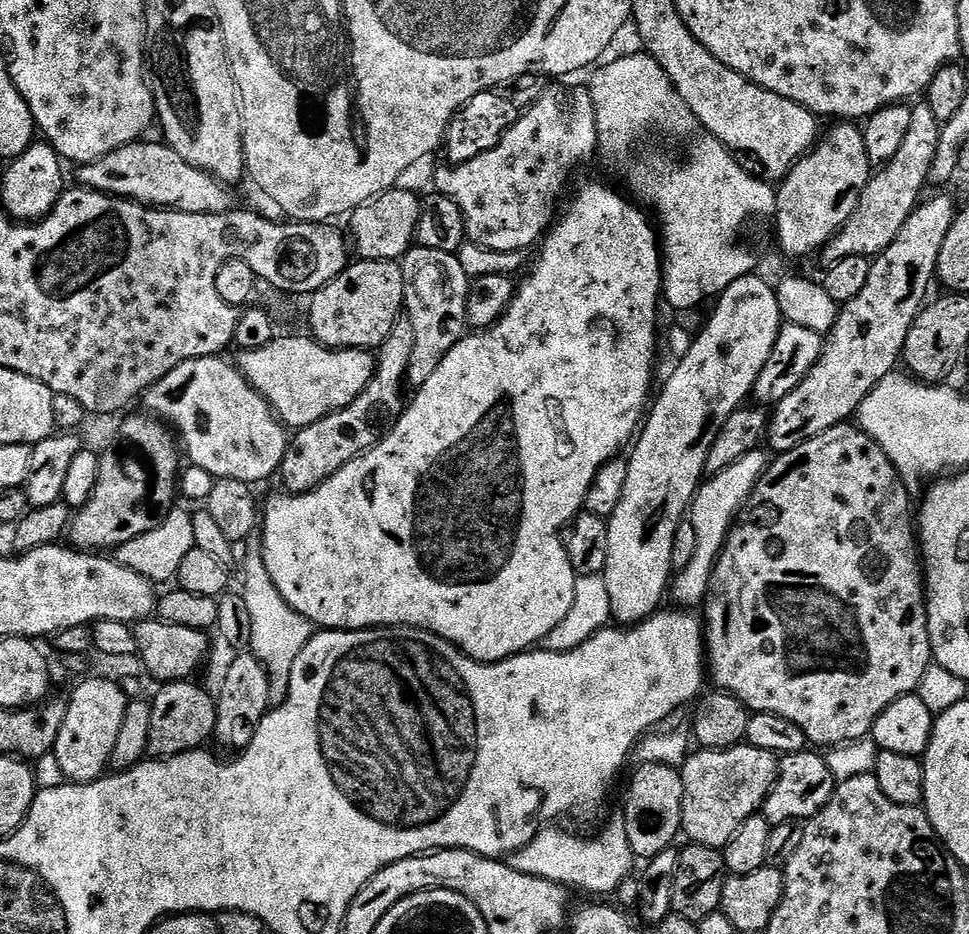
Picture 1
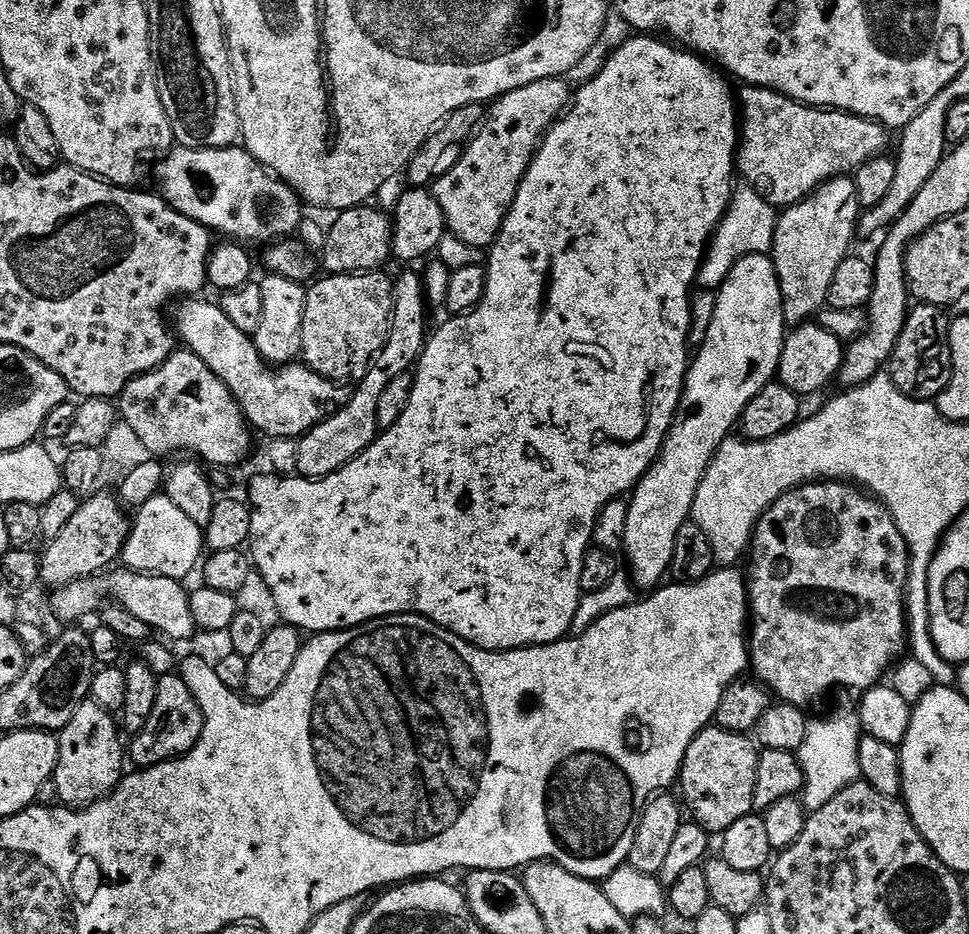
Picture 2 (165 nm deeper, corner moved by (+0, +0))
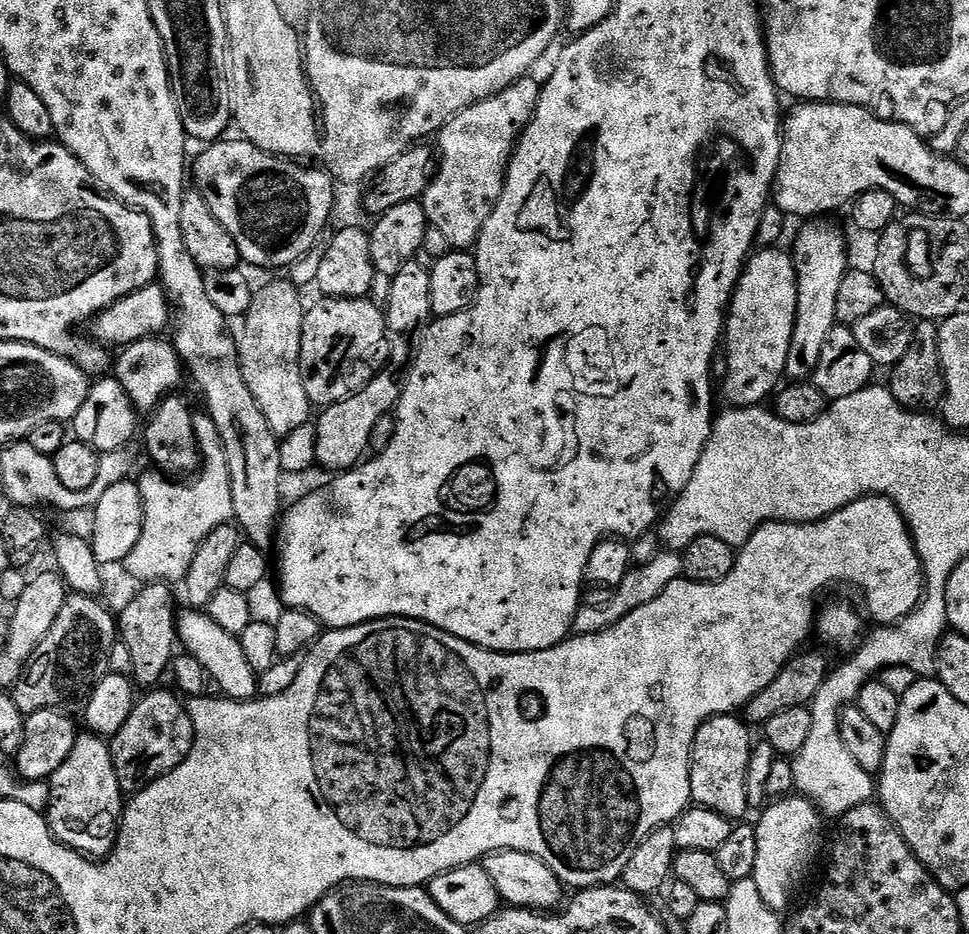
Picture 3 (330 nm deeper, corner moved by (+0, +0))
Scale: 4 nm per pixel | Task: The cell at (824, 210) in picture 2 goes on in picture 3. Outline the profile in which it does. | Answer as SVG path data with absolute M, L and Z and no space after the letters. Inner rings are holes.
M808 222L796 236L790 247L790 255L796 267L796 289L798 306L794 318L794 330L790 338L790 351L786 353L784 376L792 382L811 381L818 366L818 357L822 354L822 345L830 330L838 327L834 309L838 299L838 289L842 278L848 273L848 244L844 236L832 224Z

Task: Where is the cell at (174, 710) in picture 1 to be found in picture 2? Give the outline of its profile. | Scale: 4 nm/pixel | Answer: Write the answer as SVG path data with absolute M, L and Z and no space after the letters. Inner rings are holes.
M178 674L161 676L158 679L158 694L154 697L154 710L150 710L150 718L146 718L146 726L131 737L132 745L127 745L126 752L137 769L153 768L155 764L165 764L190 751L202 734L202 710L198 702L194 702L194 694L190 694L190 686Z

